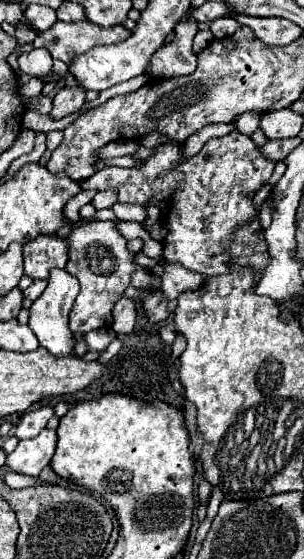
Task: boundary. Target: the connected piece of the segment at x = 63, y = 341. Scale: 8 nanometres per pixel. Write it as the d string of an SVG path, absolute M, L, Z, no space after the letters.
M53 268L49 272L49 278L47 278L47 288L29 308L29 312L31 312L29 328L35 332L39 344L43 348L47 348L53 356L71 354L73 334L69 330L69 312L71 312L71 306L73 306L77 294L79 294L79 282L75 280L75 276L71 276L67 270Z

